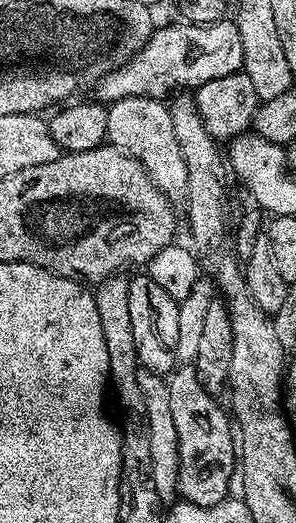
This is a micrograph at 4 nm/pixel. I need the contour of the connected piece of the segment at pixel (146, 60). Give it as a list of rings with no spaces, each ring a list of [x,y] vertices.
[[[225,19],[213,25],[179,24],[157,28],[127,65],[105,75],[98,82],[99,100],[111,103],[127,97],[164,99],[177,91],[195,91],[210,83],[210,79],[222,79],[222,75],[234,75],[243,70],[242,35],[235,20]]]

